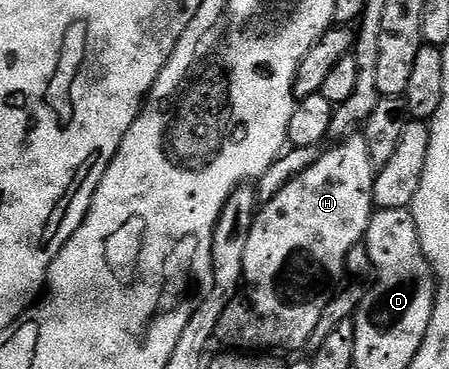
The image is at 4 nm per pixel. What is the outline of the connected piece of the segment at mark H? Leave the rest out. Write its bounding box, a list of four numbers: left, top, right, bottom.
[216,132,375,352]

